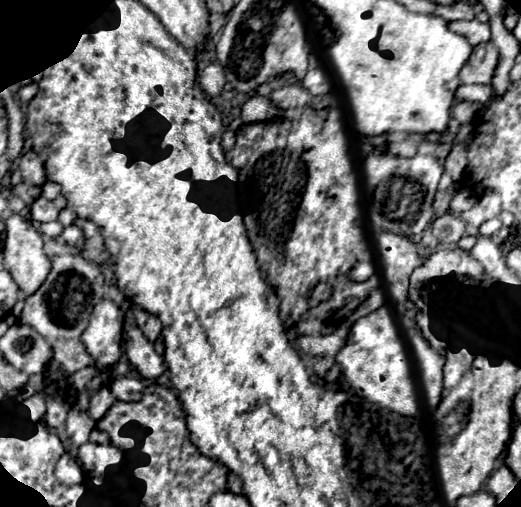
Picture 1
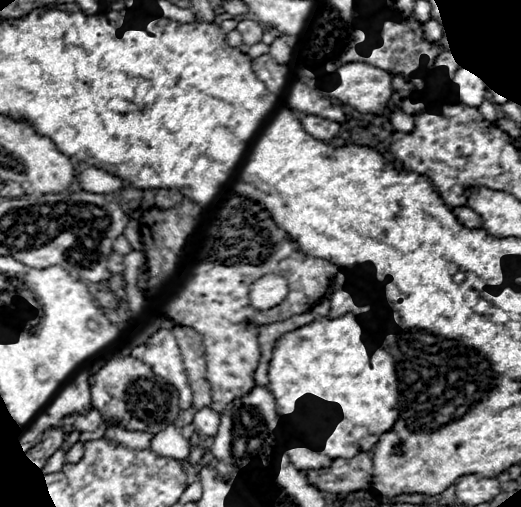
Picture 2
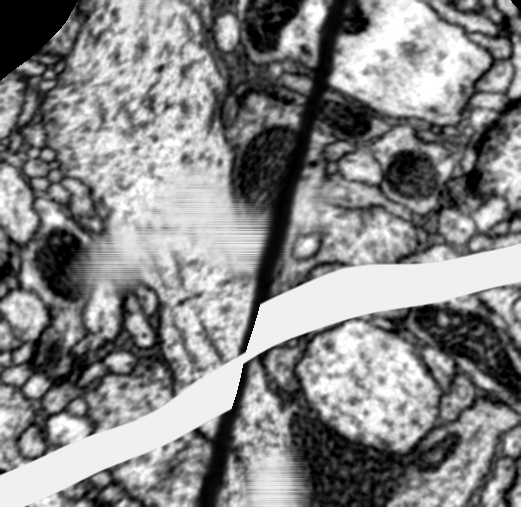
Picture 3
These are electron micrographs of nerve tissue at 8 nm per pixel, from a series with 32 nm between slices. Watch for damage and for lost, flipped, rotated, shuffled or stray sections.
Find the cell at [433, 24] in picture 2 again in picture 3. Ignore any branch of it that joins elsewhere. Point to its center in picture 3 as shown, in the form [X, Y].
[37, 385]

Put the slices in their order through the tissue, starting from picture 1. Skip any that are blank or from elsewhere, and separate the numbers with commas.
1, 3, 2

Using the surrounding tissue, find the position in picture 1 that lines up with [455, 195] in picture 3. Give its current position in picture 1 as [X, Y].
[447, 202]

